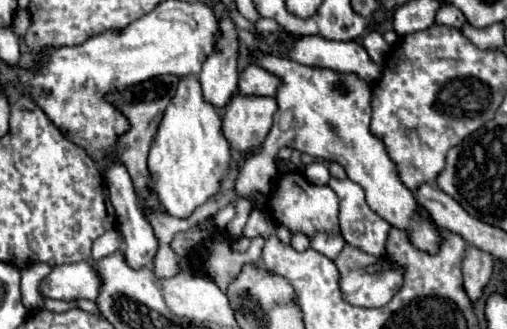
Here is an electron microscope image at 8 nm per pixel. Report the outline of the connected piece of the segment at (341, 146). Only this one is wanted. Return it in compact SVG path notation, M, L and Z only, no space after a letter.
M258 52L256 58L256 62L266 70L280 74L282 86L276 92L278 112L274 126L262 144L262 152L240 166L236 180L238 196L254 194L256 206L262 206L266 202L266 194L278 180L276 176L279 172L274 161L276 154L282 146L288 146L342 164L348 178L364 188L372 210L376 210L382 218L388 218L392 226L404 226L404 222L408 222L408 214L412 214L412 206L416 206L416 198L400 182L396 166L388 158L384 144L370 134L370 84L356 74L342 74L320 66L304 66L284 56L268 56Z

